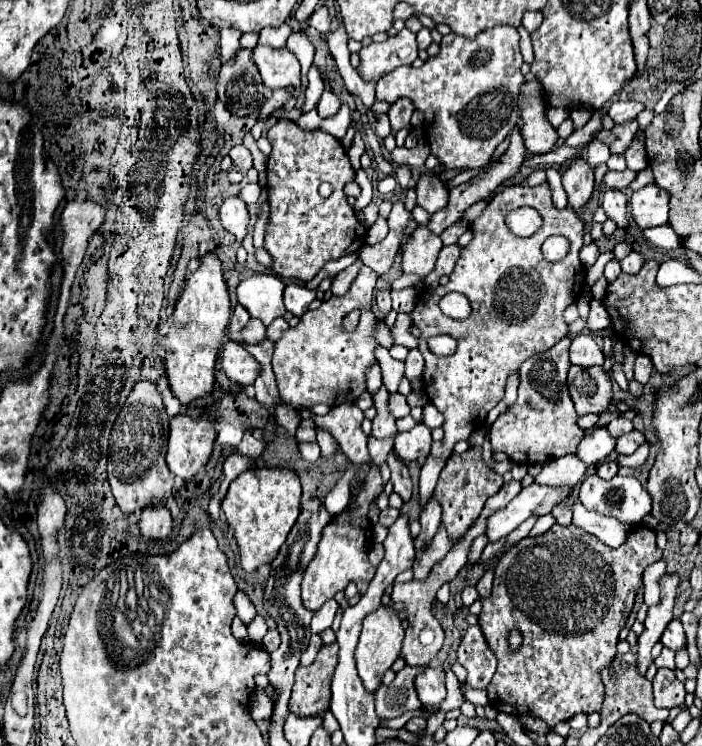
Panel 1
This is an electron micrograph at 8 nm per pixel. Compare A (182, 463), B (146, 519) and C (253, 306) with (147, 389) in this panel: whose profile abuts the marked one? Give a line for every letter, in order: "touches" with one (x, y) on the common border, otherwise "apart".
A: touches (165, 450)
B: touches (152, 503)
C: apart

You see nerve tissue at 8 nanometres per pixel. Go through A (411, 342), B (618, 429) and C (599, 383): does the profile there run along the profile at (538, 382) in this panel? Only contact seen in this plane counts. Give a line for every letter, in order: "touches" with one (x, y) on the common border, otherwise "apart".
A: apart
B: apart
C: touches (570, 393)

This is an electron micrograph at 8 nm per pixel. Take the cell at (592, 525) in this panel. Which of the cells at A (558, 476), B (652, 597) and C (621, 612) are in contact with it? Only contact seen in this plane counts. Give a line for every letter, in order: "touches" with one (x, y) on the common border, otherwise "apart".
A: apart
B: apart
C: touches (601, 540)

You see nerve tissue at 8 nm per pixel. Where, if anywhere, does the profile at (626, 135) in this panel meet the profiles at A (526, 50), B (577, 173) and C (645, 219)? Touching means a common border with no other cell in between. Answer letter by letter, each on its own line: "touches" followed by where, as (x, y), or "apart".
A: apart
B: apart
C: apart

